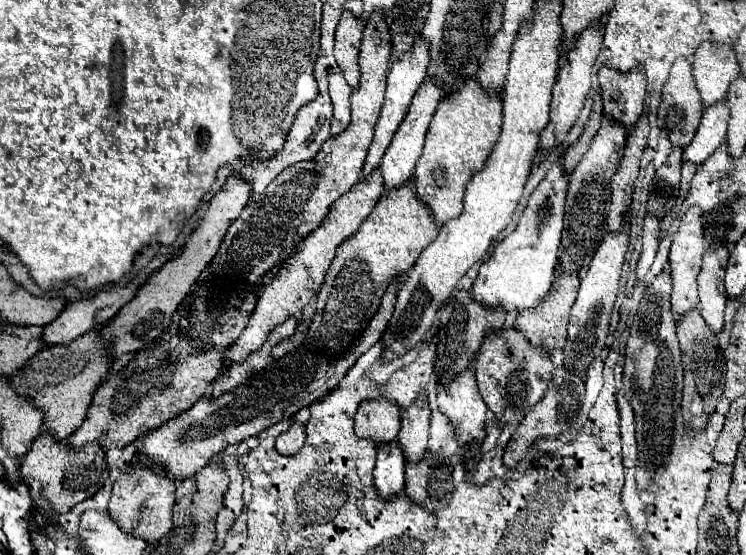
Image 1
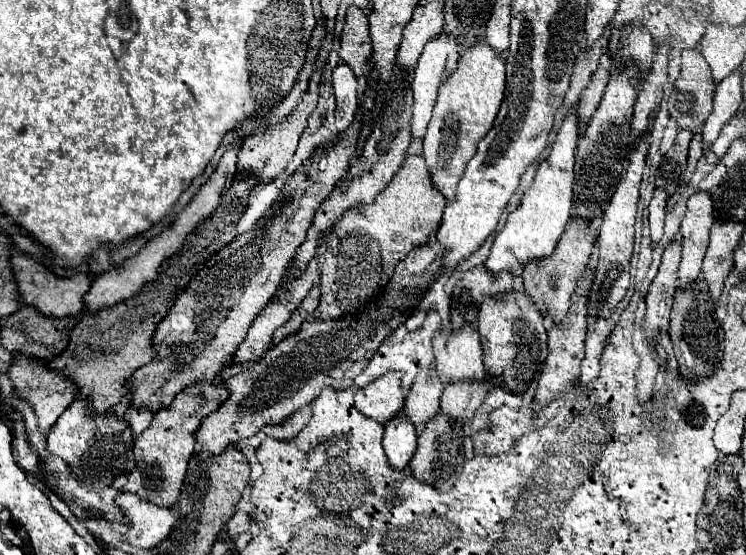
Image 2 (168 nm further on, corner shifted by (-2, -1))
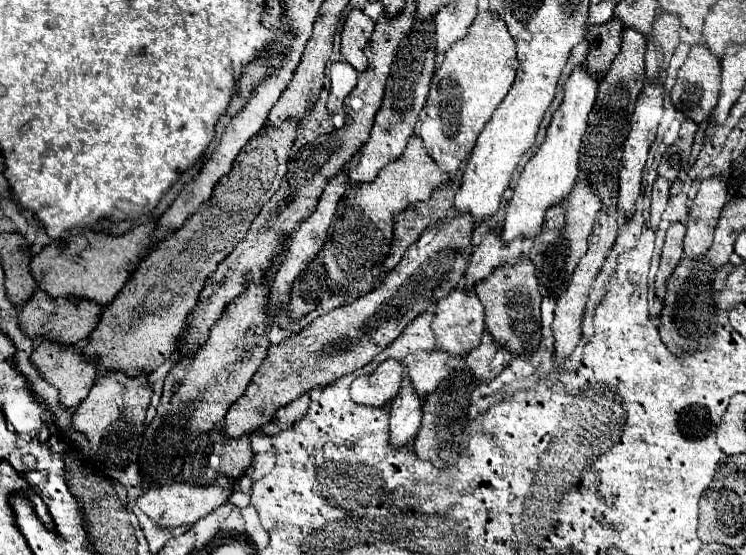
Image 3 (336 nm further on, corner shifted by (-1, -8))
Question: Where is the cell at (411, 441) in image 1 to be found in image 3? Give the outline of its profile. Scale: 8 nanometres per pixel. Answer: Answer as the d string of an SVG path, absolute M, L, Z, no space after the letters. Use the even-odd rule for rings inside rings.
M417 350L405 358L413 388L421 398L425 398L427 392L433 392L459 362L463 362L461 356L451 356L443 350Z

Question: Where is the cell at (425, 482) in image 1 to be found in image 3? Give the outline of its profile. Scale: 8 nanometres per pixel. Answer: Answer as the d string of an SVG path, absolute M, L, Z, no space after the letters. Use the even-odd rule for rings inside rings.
M469 370L451 372L435 392L425 396L423 402L423 420L415 438L415 452L419 458L433 462L437 468L447 468L455 464L457 456L469 442L469 402L471 394L477 388L477 380Z

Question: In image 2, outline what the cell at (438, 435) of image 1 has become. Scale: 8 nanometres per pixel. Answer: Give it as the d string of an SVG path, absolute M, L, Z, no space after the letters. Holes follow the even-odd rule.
M484 377L482 385L450 385L450 389L444 389L442 393L440 411L450 419L460 421L462 425L472 421L478 407L486 399L488 383L490 379Z

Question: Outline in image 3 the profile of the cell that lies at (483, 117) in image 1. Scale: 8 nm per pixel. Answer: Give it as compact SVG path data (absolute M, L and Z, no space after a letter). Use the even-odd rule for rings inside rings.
M489 10L479 12L467 30L467 36L457 40L443 54L431 80L431 92L425 104L425 118L419 124L419 136L423 138L429 156L449 178L459 174L461 164L481 134L481 128L485 128L497 104L501 104L511 90L515 70L515 42L507 32L503 18Z

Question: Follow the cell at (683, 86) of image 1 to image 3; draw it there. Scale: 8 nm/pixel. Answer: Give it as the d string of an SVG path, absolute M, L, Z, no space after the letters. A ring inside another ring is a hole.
M695 44L689 50L687 60L683 62L683 66L677 72L677 82L671 90L671 100L677 108L683 106L683 114L693 118L699 124L705 118L709 118L711 112L715 110L717 98L719 98L719 86L721 86L721 62L719 62L719 58L705 44Z

